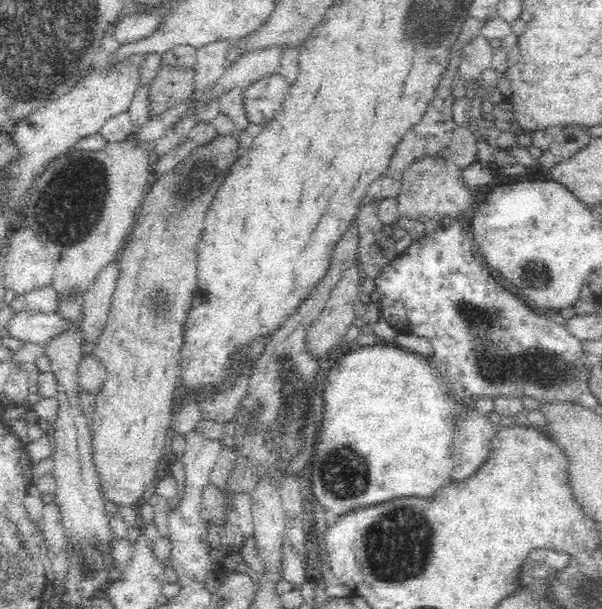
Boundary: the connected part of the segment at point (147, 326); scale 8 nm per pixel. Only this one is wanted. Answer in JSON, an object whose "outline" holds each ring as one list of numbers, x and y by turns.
{"outline":[[219,136,209,144,194,147,192,153,171,171,155,175,141,200,120,252,113,260,118,267,118,279,110,299,107,323,94,345,93,353,106,369,107,381,94,395,90,432,101,498,117,508,138,508,154,493,158,481,157,466,163,455,163,447,169,441,168,425,173,416,171,403,180,391,183,375,181,363,185,321,193,309,193,293,197,289,197,255,203,235,203,221,229,168,237,163,241,152,237,143,235,136]]}

